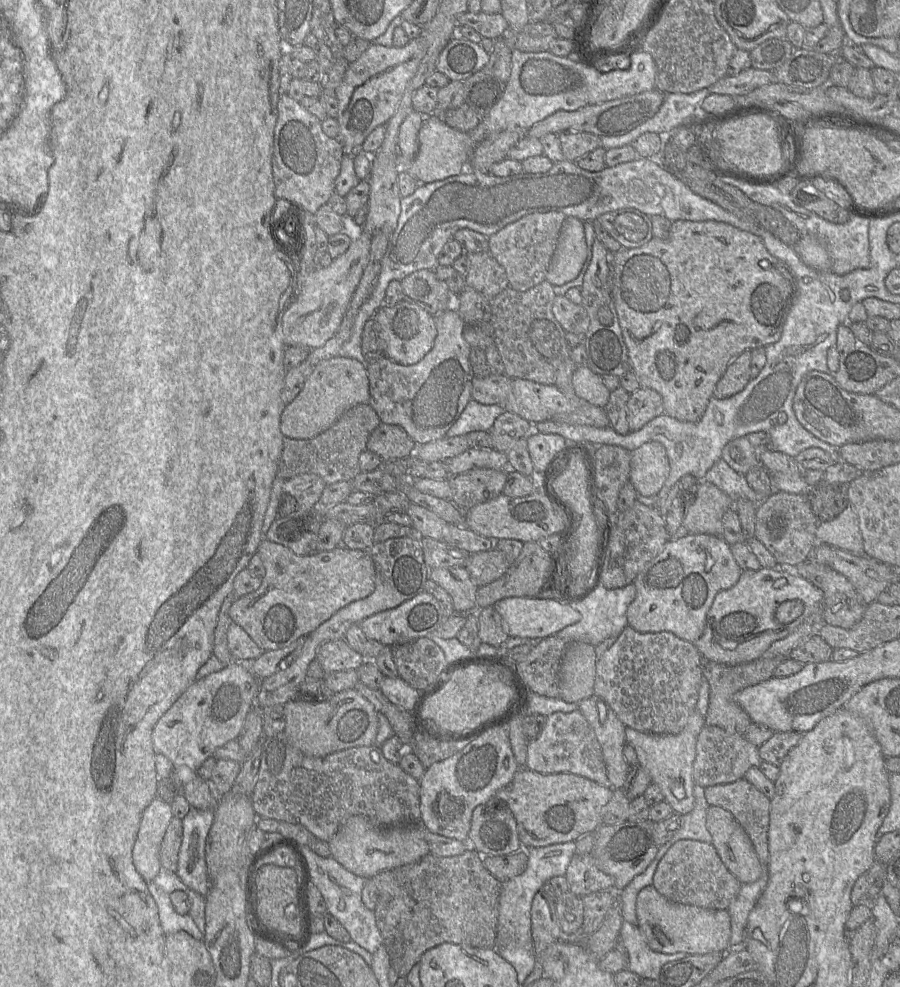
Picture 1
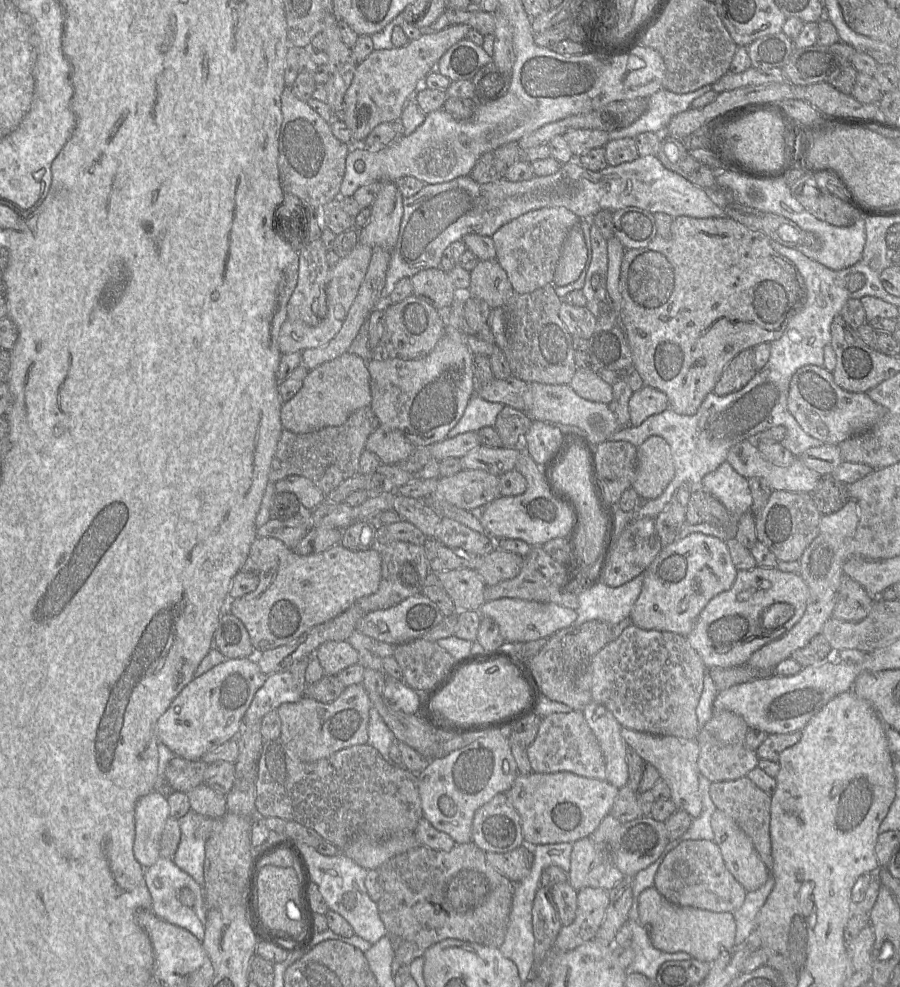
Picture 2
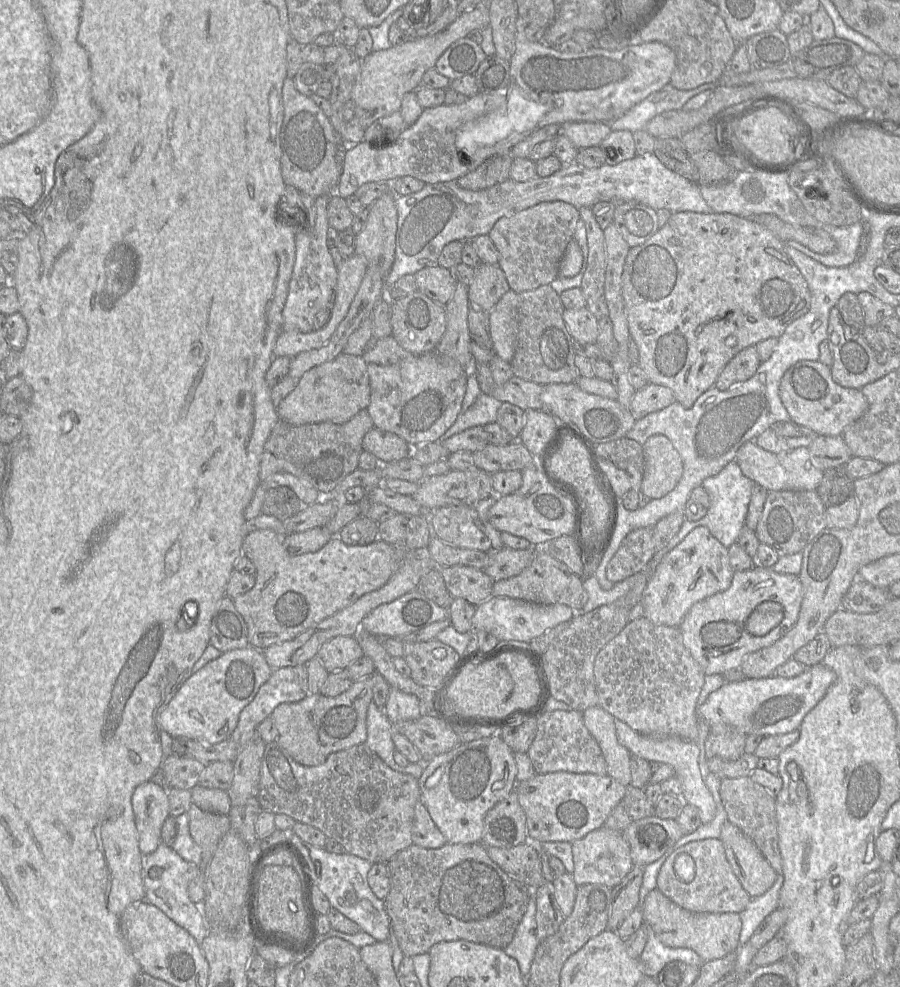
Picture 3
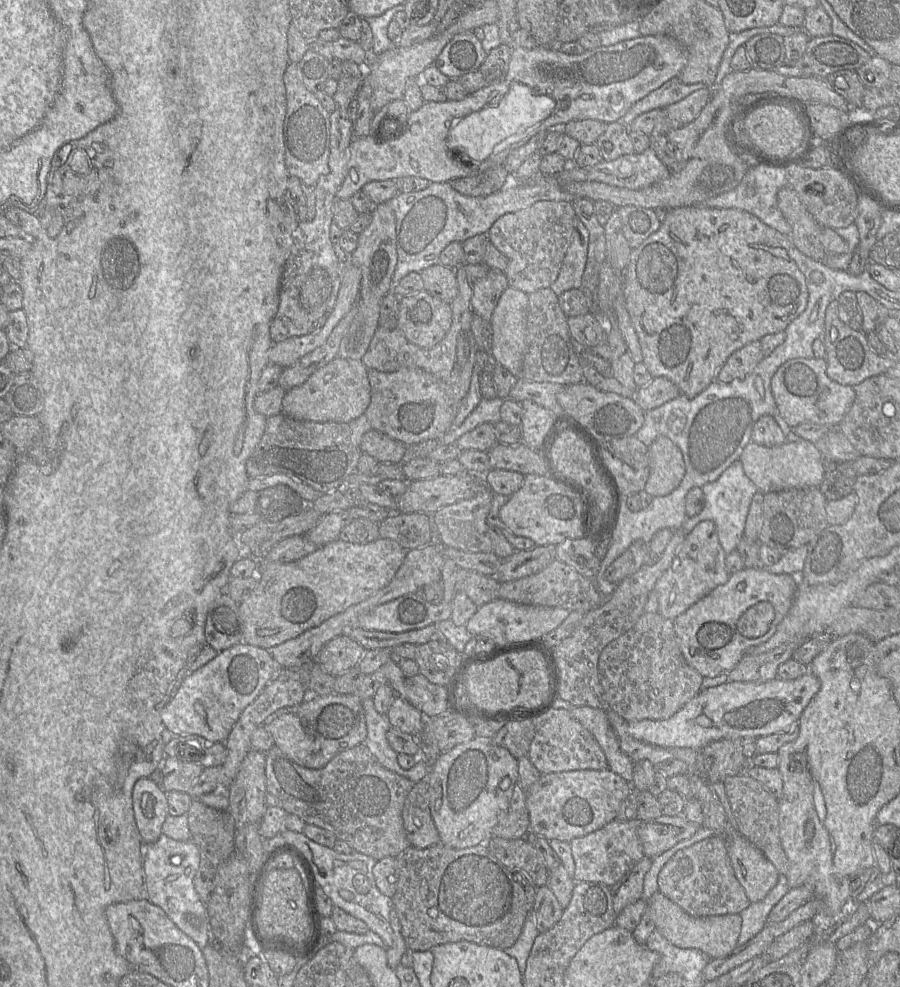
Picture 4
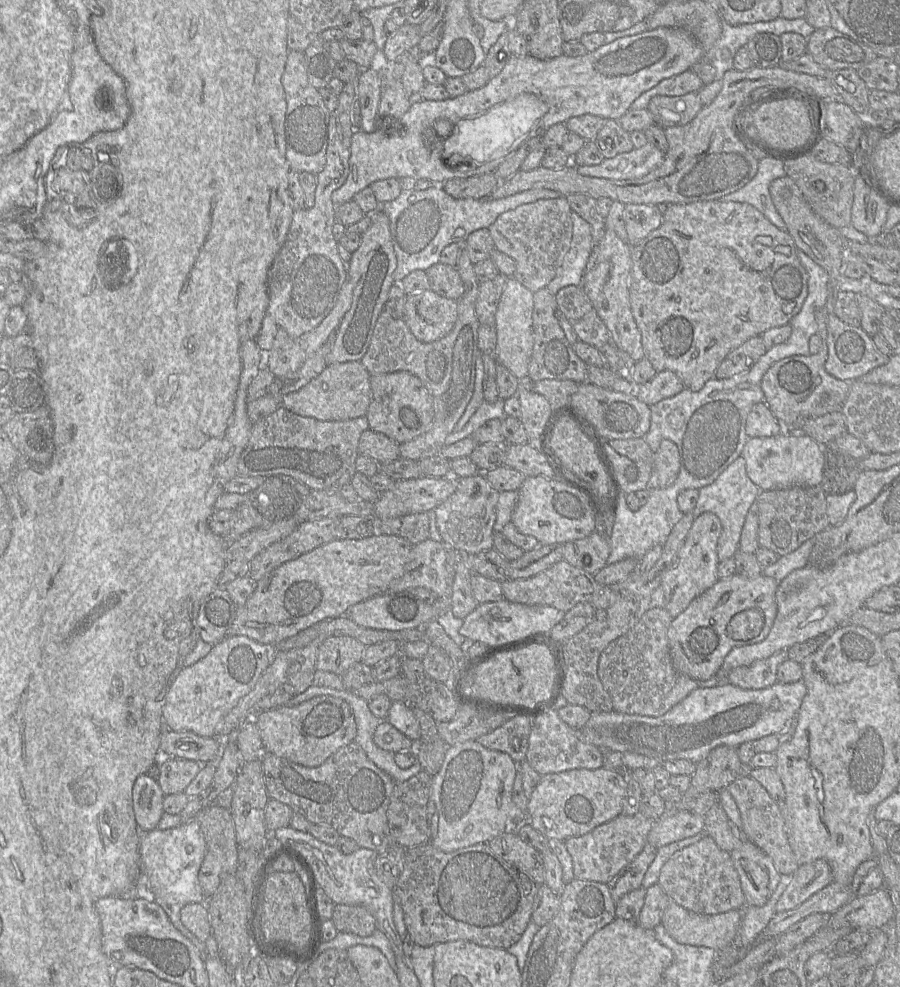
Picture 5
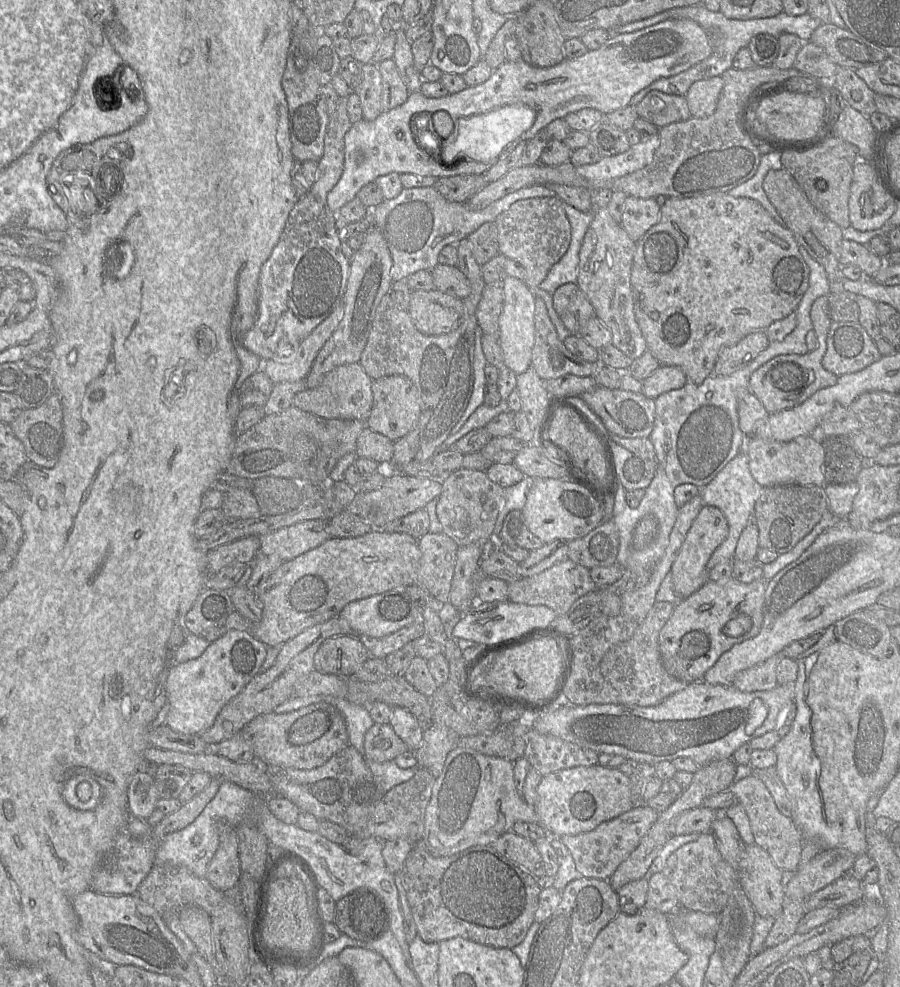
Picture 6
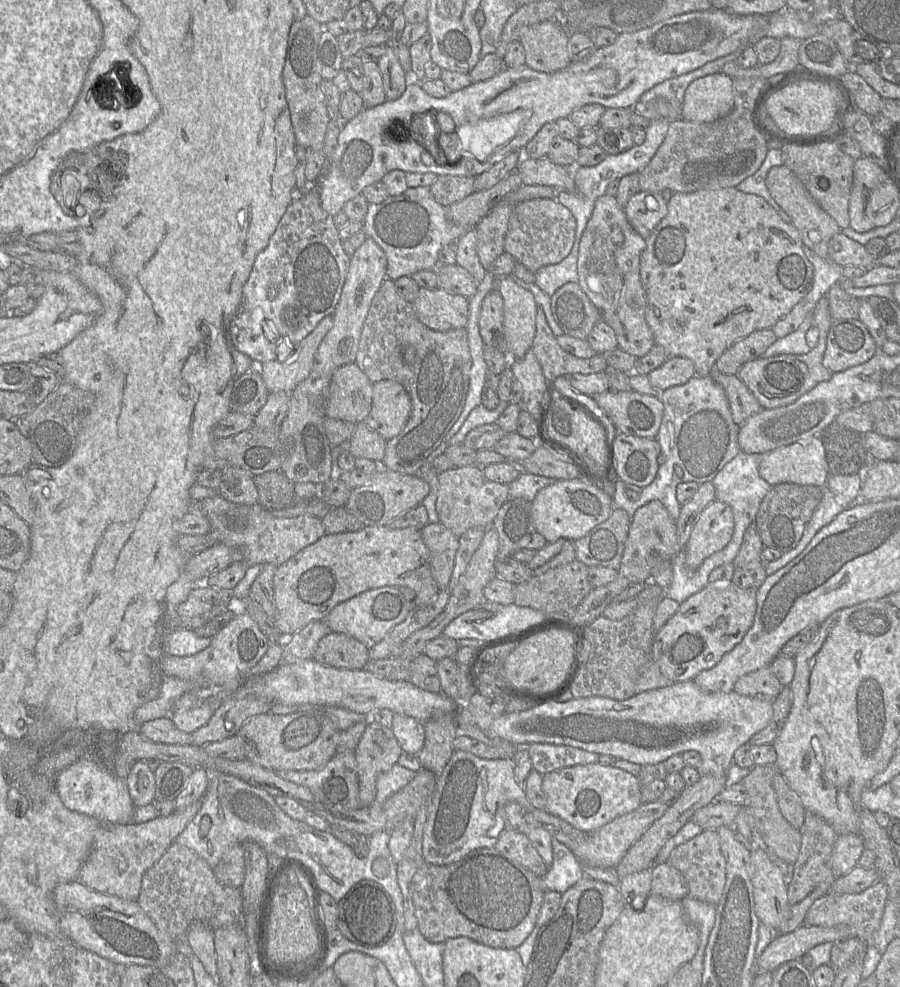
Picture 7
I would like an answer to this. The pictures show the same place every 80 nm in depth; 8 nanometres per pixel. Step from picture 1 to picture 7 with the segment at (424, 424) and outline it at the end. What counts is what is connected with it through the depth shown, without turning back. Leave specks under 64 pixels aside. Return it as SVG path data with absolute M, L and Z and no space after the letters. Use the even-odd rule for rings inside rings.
M392 380L375 382L372 409L365 423L388 441L403 430L411 408L411 397L400 383Z

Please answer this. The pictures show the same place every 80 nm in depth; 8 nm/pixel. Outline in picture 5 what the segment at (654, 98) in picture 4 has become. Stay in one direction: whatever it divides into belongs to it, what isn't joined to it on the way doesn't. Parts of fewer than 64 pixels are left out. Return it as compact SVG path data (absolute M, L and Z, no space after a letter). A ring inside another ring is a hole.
M691 69L681 74L660 81L650 90L642 93L634 100L629 109L647 109L650 100L657 96L682 96L690 92L698 92L703 87L699 76Z

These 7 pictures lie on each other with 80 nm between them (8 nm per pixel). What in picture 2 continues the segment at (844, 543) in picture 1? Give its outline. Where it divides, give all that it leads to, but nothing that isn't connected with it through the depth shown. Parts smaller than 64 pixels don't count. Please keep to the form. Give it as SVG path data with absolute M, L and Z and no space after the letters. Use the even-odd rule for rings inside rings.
M850 499L839 511L822 515L820 518L820 533L852 537L859 522L859 508L857 502Z

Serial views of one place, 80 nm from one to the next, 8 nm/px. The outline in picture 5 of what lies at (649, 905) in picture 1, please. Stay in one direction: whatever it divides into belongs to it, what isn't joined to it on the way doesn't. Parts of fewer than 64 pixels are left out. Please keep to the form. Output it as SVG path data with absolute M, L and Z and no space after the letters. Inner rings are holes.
M670 900L663 912L661 924L680 944L720 951L733 943L737 944L741 912L730 910L719 914L699 914Z

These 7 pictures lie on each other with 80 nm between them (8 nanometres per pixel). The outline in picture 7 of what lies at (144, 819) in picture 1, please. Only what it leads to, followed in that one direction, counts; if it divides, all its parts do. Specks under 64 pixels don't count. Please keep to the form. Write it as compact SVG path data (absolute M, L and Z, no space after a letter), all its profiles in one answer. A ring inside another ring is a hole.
M136 761L125 780L135 807L155 802L155 776L146 765L146 762Z

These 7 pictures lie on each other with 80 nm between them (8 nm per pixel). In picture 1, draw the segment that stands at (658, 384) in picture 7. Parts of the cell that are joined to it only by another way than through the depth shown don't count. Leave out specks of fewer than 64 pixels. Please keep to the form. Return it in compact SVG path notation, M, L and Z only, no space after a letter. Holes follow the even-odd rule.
M640 387L630 394L626 403L626 413L630 431L637 431L664 413L662 396L651 388Z

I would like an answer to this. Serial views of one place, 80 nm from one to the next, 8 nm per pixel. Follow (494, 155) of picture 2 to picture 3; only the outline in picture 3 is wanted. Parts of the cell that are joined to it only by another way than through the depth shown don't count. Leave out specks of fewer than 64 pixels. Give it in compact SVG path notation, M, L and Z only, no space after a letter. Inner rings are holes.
M511 153L496 155L487 159L475 170L457 179L457 184L465 189L478 191L510 178L510 170L514 161Z

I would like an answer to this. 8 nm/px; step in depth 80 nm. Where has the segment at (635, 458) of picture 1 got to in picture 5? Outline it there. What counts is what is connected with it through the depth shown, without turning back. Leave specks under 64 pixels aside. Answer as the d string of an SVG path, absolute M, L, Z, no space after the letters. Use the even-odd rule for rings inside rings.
M663 439L653 456L652 474L645 489L666 488L672 485L679 470L679 451L676 444L669 439Z

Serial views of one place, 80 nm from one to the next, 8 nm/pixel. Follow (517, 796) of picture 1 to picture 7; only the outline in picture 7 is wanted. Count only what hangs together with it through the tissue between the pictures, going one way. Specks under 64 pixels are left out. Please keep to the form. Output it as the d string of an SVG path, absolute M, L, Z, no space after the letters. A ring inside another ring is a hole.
M599 762L564 767L544 774L542 778L542 790L546 797L544 810L585 833L591 833L638 808L642 804L641 789L636 776Z

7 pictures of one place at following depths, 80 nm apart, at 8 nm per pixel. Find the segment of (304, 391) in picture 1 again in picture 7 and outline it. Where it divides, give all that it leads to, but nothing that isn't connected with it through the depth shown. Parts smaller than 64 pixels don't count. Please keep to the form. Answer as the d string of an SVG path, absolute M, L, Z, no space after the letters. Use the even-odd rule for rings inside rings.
M354 362L333 373L322 410L328 418L357 424L369 415L372 400L373 383Z

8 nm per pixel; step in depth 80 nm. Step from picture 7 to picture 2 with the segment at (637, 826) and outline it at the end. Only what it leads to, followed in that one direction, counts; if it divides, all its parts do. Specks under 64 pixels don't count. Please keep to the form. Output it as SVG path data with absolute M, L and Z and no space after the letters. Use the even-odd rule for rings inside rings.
M584 837L573 843L569 883L579 891L585 887L611 890L618 885L625 875L614 865L606 843L596 843L590 837Z

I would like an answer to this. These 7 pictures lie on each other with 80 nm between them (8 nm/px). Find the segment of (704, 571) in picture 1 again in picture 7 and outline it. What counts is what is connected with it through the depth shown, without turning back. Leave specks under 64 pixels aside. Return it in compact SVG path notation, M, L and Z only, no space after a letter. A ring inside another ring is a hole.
M718 500L710 503L701 512L685 545L685 559L688 568L692 571L698 569L707 557L720 551L730 542L733 532L734 518L731 506Z

